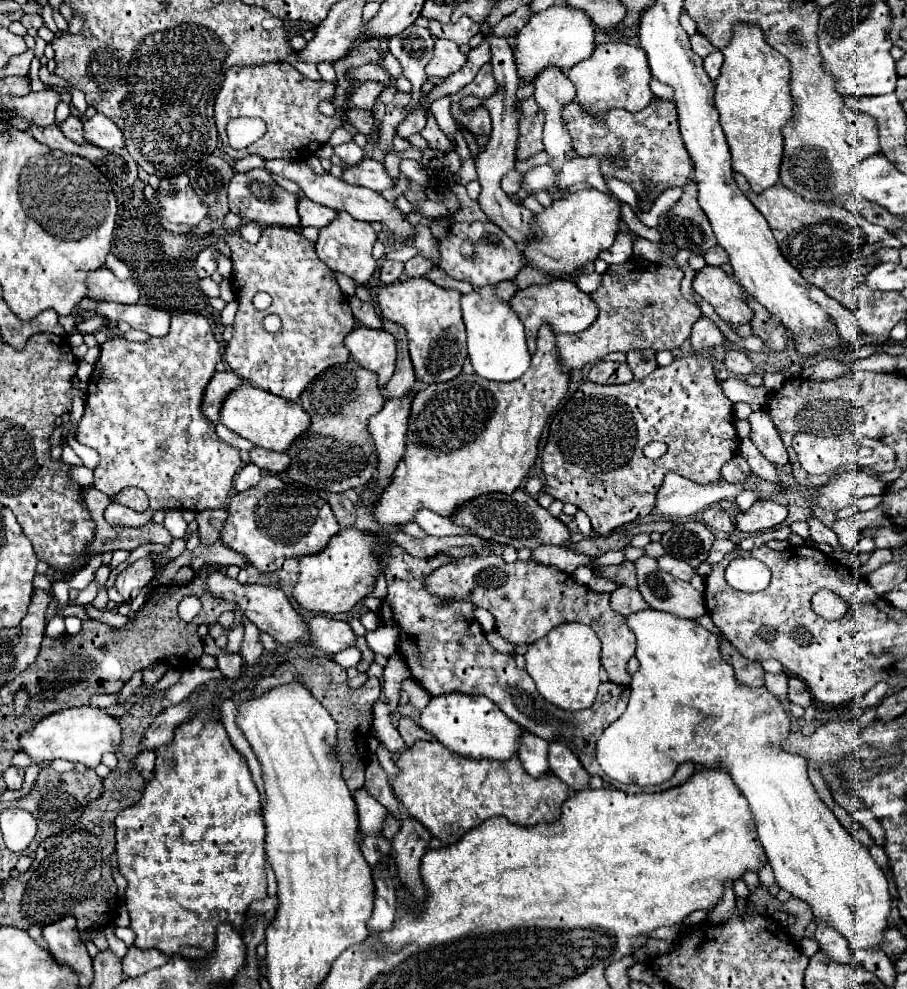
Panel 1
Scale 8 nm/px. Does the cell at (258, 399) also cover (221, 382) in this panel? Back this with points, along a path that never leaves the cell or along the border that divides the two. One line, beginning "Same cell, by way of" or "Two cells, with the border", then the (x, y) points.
Two cells, with the border (220, 423), (220, 407), (223, 403), (223, 400), (225, 399), (225, 396), (227, 396), (229, 392), (235, 390), (235, 388), (241, 386), (243, 382)

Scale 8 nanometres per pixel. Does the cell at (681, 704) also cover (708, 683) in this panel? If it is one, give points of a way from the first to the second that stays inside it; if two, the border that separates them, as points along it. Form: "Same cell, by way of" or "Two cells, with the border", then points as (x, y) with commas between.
Same cell, by way of (690, 689)

